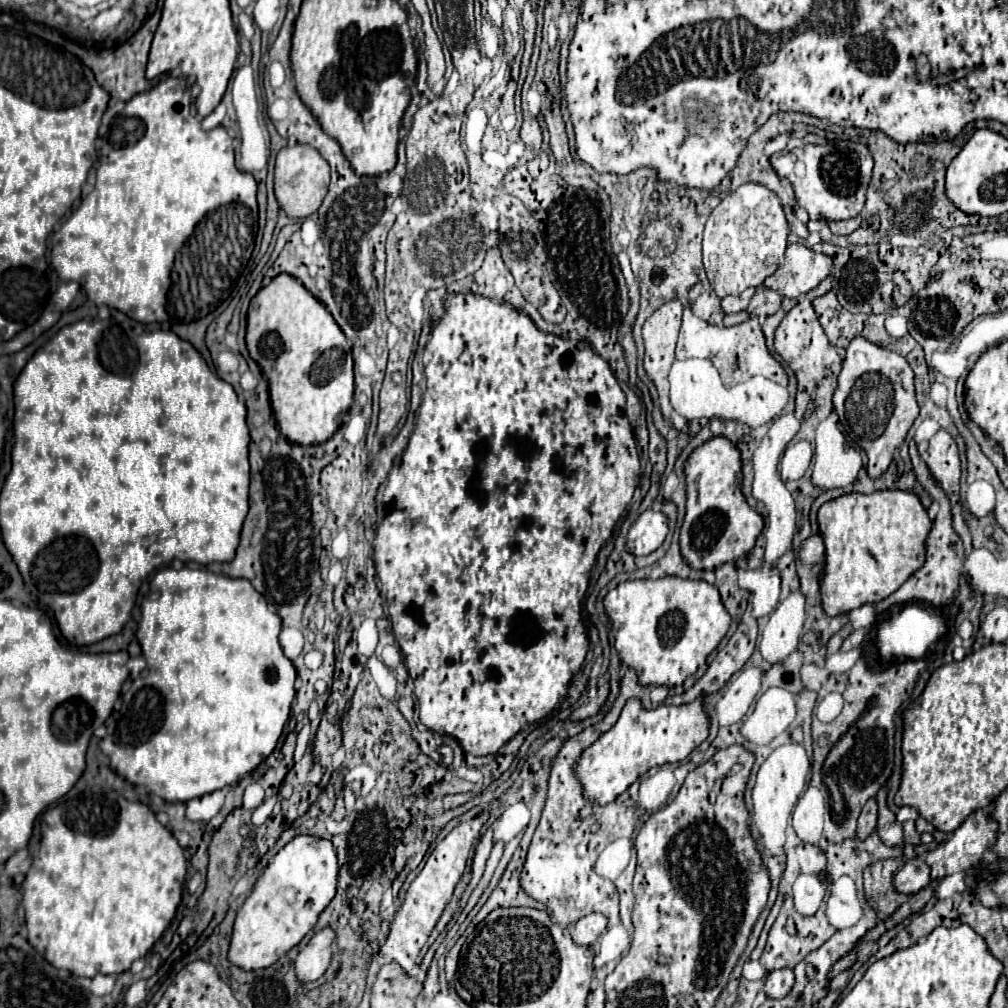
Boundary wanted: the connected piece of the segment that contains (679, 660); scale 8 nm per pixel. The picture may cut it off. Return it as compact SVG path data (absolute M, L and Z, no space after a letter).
M674 576L620 582L606 594L604 610L616 632L618 658L636 672L642 686L680 686L700 664L706 664L708 654L726 636L732 620L716 586Z

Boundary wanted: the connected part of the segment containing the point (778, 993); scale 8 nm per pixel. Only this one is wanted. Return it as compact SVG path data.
M792 968L772 970L772 972L768 972L768 976L764 980L764 992L770 998L784 998L790 992L792 986L794 986L794 972L792 972Z

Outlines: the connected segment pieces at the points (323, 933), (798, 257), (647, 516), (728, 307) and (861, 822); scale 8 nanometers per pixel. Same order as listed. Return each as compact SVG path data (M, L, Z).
M322 928L318 930L310 942L306 944L304 950L300 950L294 966L296 966L296 976L300 982L314 982L318 980L326 968L330 966L332 960L332 942L336 934L332 928Z
M788 244L784 254L784 264L764 280L764 286L776 290L780 296L798 298L800 294L806 294L812 288L816 288L830 274L830 268L832 268L832 258L828 258L826 254L818 254L802 244Z
M646 510L630 526L626 536L626 550L634 556L648 556L664 542L666 534L666 516L656 510Z
M754 288L744 290L740 296L726 296L726 298L722 300L722 310L728 312L728 314L730 314L730 312L742 312L742 310L746 310L752 294L754 294Z
M872 798L872 800L868 800L868 802L864 804L862 814L860 814L860 818L858 818L858 828L856 828L856 838L858 838L858 840L866 840L868 834L874 832L874 828L876 828L876 818L878 818L878 814L876 814L876 800Z

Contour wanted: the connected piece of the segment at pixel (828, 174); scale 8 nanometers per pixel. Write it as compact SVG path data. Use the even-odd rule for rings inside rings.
M790 140L790 144L770 156L770 164L780 178L786 178L812 220L846 220L860 214L866 202L866 188L872 176L872 154L864 144L844 140Z

